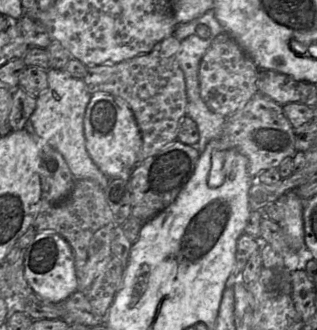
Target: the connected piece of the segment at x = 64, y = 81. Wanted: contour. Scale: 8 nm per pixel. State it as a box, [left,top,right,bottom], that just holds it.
[24,69,110,189]

